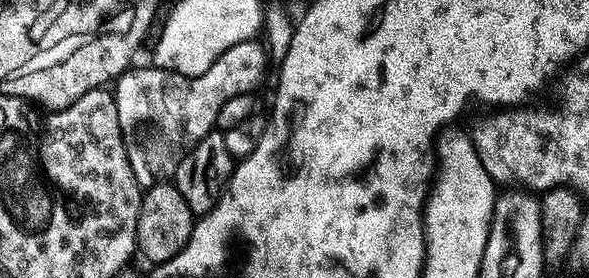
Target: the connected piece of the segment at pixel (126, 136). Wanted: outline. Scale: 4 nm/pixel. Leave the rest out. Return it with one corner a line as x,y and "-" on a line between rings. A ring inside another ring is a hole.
259,40
238,42
233,44
233,48
217,56
217,60
213,60
213,64
209,64
205,72
192,78
172,70
162,70
154,64
137,66
124,70
115,79
113,93
127,160
131,163
131,171
140,187
147,188
150,182
162,183
164,180
174,179
180,160
191,151
192,146
204,141
210,130
216,129
217,112
221,112
221,104
225,104
225,100
233,100
233,96
251,94
254,91
254,86
267,74
267,50

